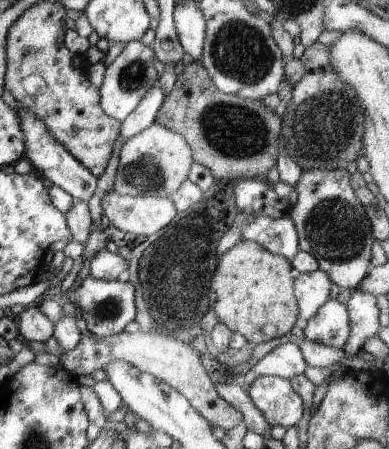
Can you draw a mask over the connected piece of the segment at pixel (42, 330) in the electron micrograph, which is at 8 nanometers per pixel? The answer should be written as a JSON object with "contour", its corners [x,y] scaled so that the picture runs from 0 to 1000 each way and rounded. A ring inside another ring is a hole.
{"contour":[[[95,682],[67,684],[41,715],[46,742],[62,764],[116,764],[139,744],[139,724]]]}

